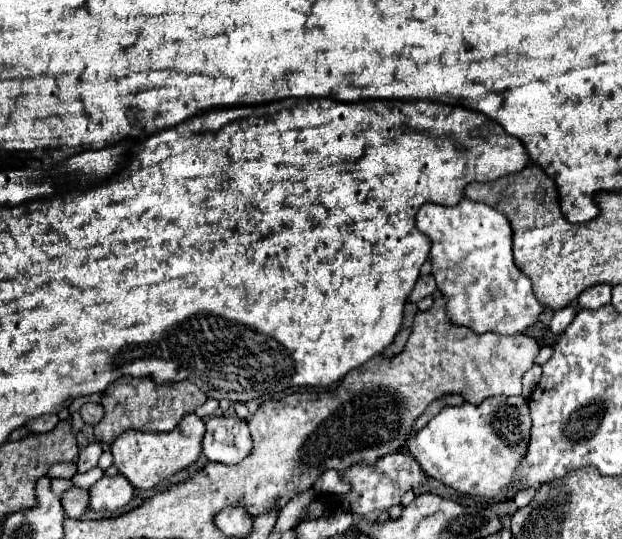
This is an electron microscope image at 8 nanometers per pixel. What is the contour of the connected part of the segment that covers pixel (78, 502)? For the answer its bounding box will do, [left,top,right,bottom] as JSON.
[61,486,89,518]

